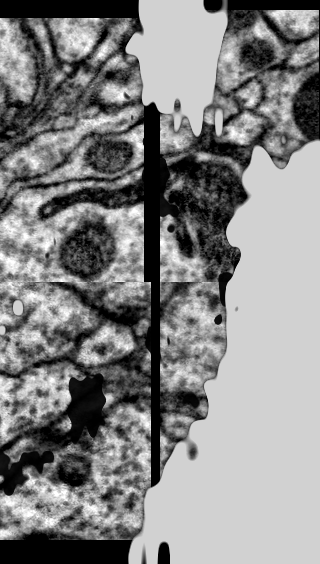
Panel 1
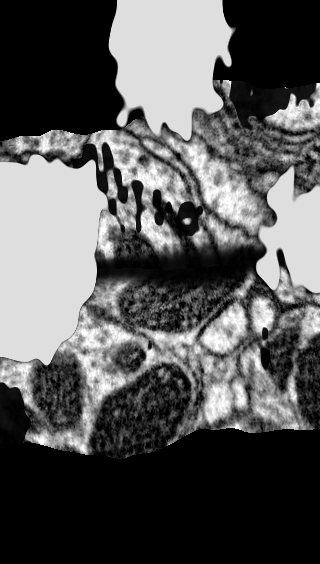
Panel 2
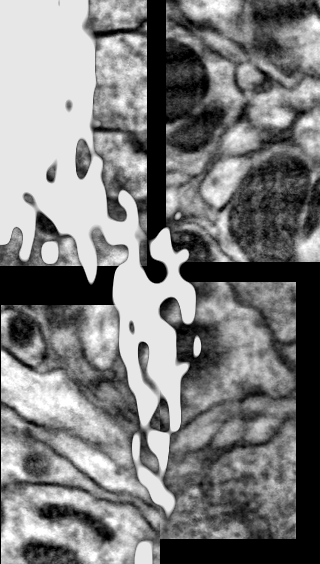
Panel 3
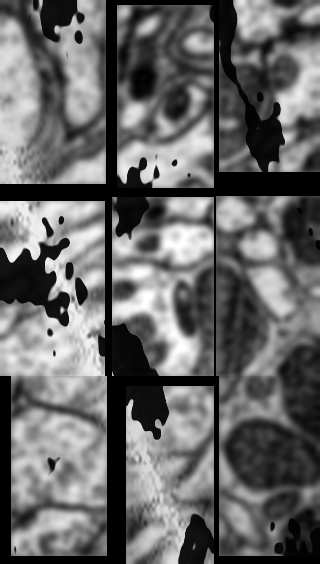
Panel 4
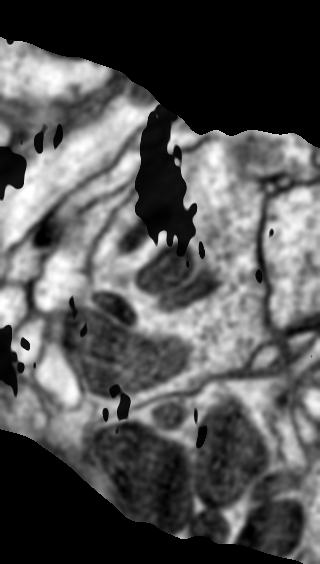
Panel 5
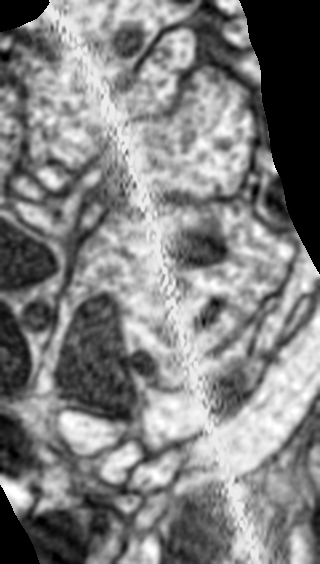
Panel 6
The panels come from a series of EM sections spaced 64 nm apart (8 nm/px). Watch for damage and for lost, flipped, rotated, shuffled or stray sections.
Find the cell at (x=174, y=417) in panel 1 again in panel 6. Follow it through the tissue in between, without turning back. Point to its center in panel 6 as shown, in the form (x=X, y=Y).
(x=54, y=177)

